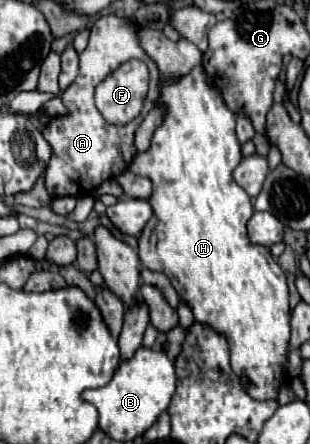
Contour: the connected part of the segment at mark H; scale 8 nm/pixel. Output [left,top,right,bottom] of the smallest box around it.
[139,66,289,400]

